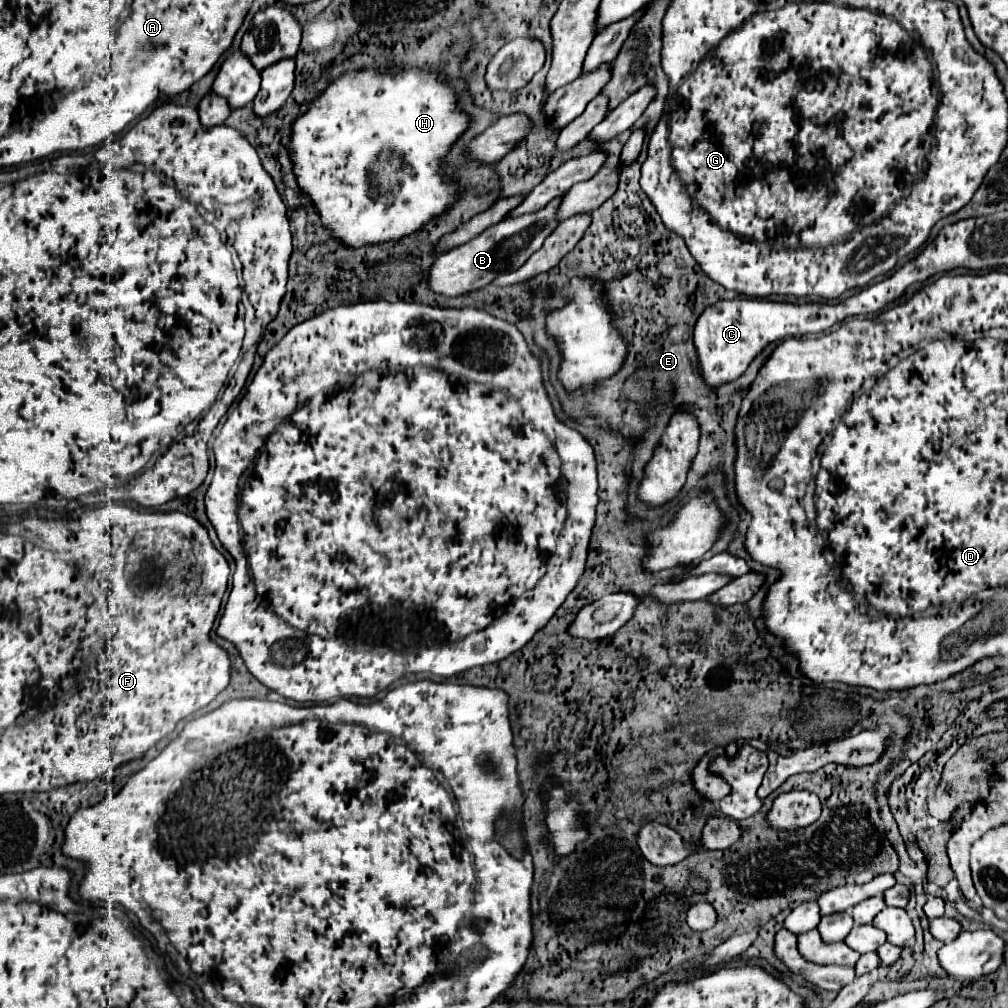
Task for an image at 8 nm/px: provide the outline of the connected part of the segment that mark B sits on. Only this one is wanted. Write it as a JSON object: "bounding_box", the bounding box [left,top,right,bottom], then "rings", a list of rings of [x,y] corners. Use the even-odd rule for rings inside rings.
{"bounding_box":[427,200,561,296],"rings":[[[553,200],[545,208],[519,216],[519,218],[505,218],[495,226],[489,226],[485,232],[481,232],[477,238],[469,240],[467,244],[461,244],[441,256],[435,258],[433,268],[429,268],[427,276],[427,288],[441,296],[461,296],[465,292],[479,290],[487,284],[491,284],[499,274],[517,270],[533,252],[541,248],[545,238],[555,230],[557,222],[557,208],[561,204],[559,200]]]}

